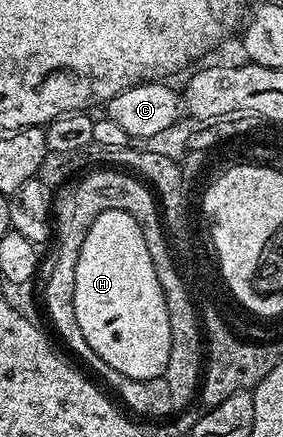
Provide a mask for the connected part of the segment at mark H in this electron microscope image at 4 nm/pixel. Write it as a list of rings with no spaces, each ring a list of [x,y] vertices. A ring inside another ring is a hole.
[[[115,208],[104,210],[104,214],[100,214],[94,219],[92,226],[88,226],[88,234],[84,234],[84,246],[80,246],[80,254],[76,258],[76,298],[74,305],[76,306],[76,319],[80,324],[85,341],[113,369],[120,370],[122,374],[126,374],[128,378],[132,379],[156,379],[165,373],[168,366],[168,350],[172,350],[172,330],[168,330],[168,310],[156,274],[156,266],[152,262],[152,254],[148,254],[148,242],[144,242],[144,230],[140,230],[140,222],[136,222],[136,218],[132,218],[132,214]]]

